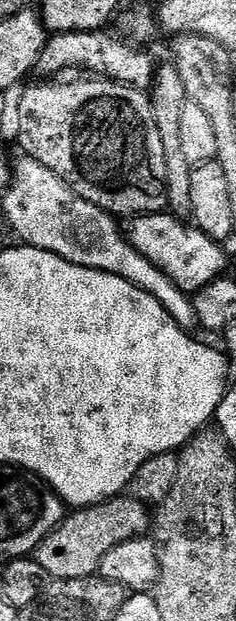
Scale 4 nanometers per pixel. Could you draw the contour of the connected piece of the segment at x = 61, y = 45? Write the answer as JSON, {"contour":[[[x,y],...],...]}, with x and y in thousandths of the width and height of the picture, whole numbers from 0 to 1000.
{"contour":[[[466,50],[394,53],[233,53],[208,61],[161,97],[157,116],[195,127],[263,121],[275,111],[369,111],[369,119],[428,121],[458,130],[564,137],[572,143],[631,145],[653,134],[661,103],[602,79],[581,79],[547,64],[513,66]]]}

